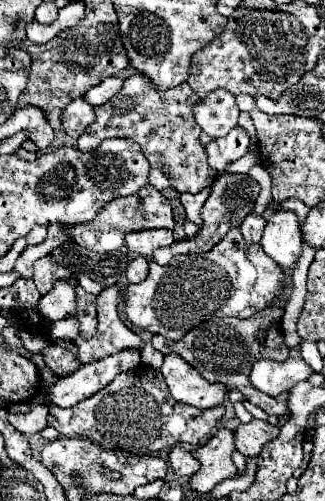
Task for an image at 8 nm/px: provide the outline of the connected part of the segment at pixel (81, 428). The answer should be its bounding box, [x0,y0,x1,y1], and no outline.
[49,365,223,455]

